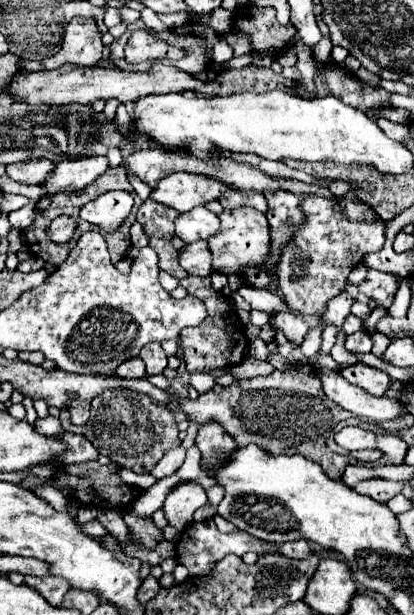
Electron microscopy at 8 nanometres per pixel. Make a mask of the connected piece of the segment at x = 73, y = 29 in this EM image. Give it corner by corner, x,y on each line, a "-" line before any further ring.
73,18
63,36
63,48
41,62
21,60
21,70
53,70
63,64
79,64
79,66
97,66
103,58
103,42
101,32
95,26
93,18

